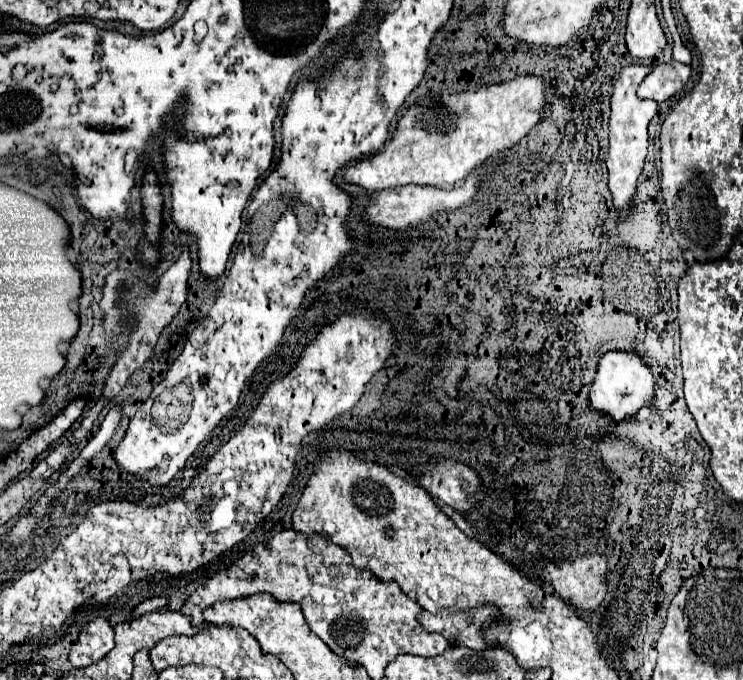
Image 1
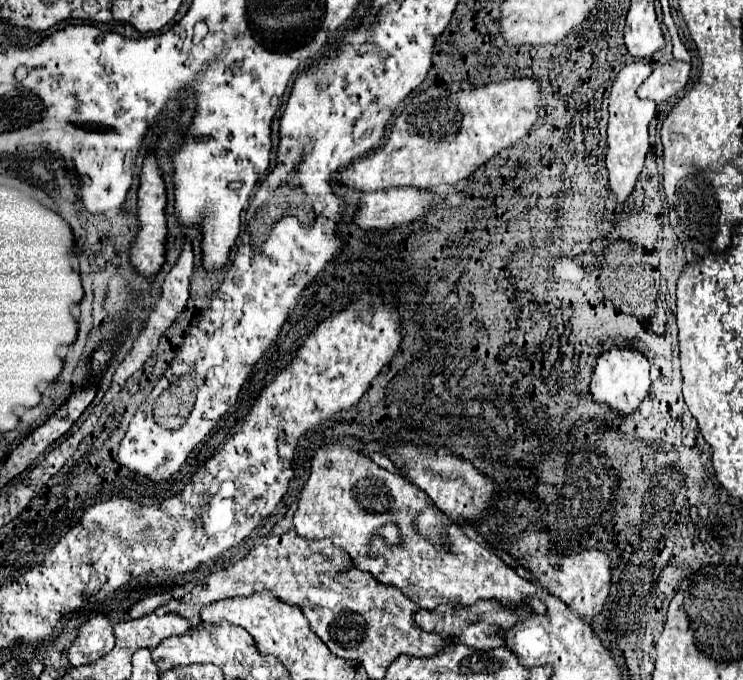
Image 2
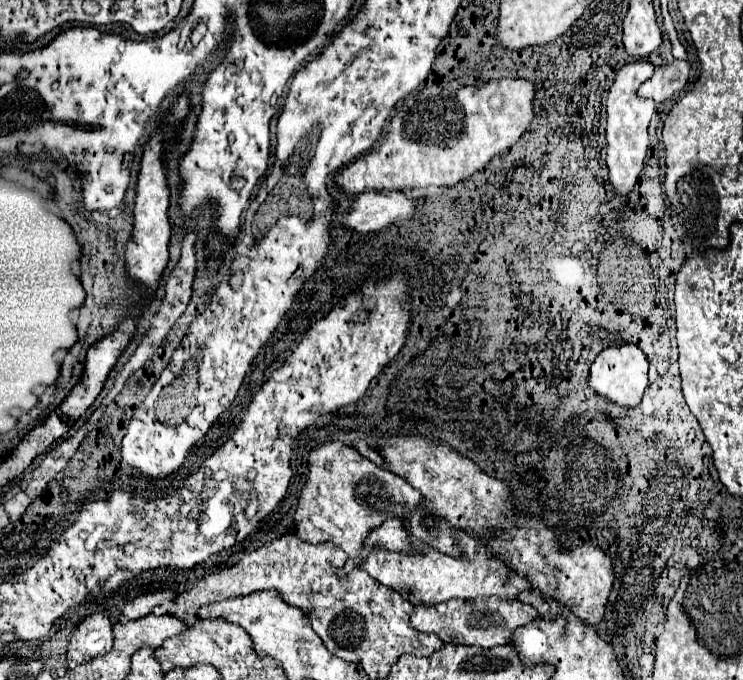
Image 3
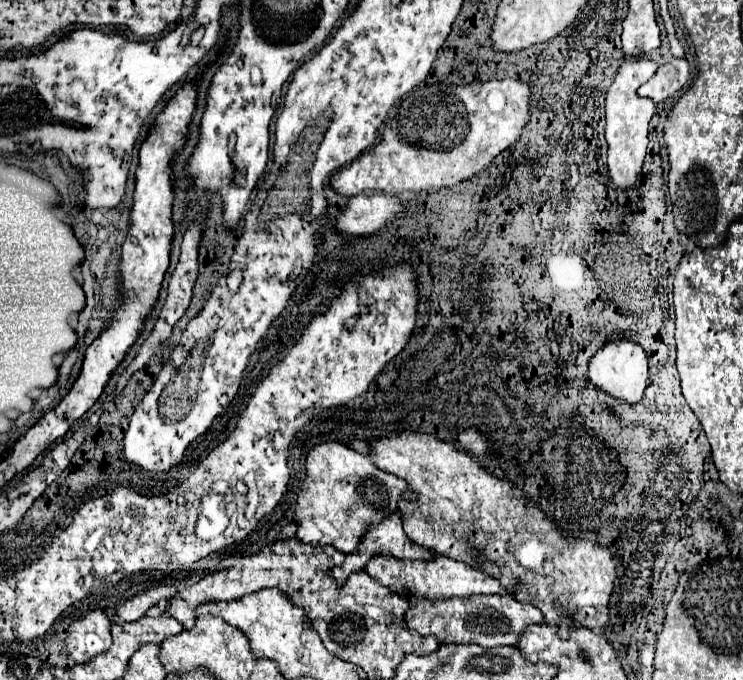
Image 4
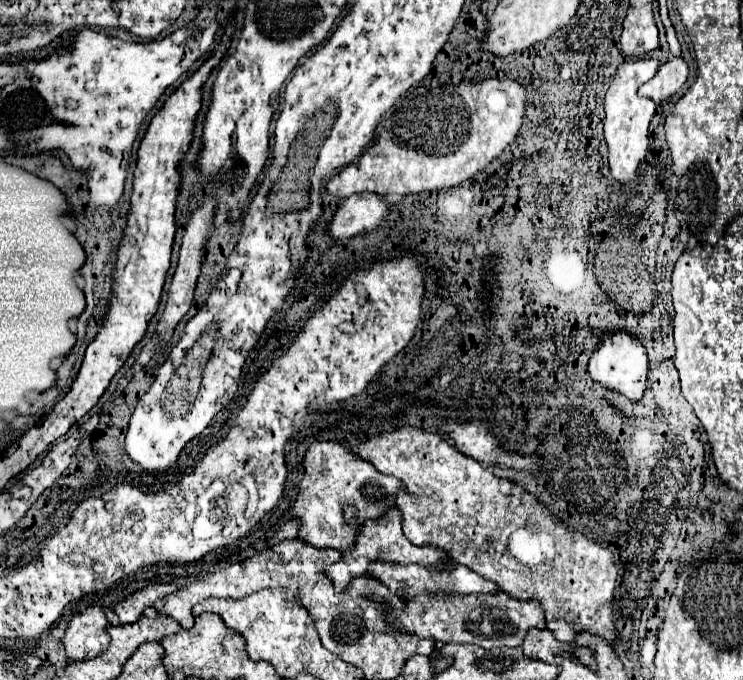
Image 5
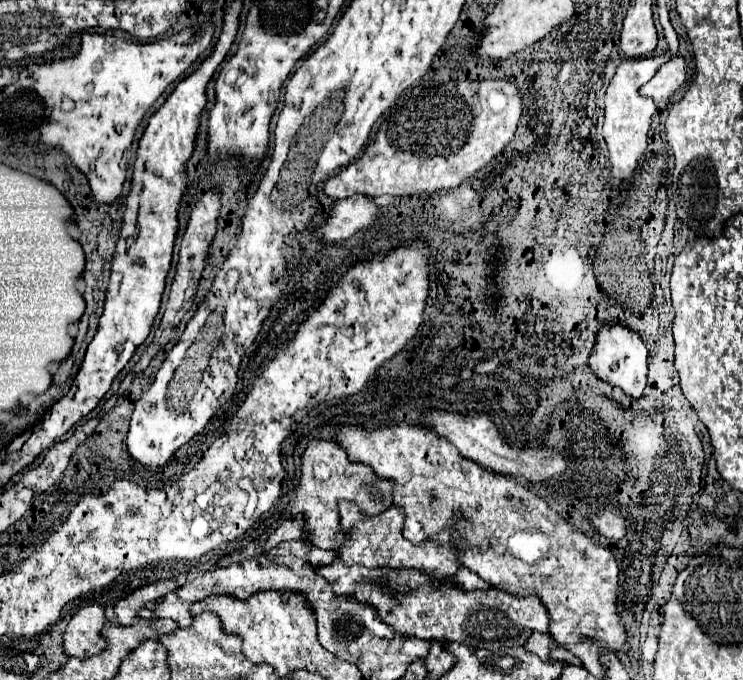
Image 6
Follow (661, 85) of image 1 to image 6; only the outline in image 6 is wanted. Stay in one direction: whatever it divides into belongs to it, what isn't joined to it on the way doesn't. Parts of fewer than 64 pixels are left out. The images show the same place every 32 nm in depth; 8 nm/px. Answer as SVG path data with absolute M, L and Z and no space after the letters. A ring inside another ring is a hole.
M674 56L666 64L660 66L660 70L656 72L656 76L650 82L646 82L640 88L640 94L652 98L654 102L666 100L682 86L684 78L686 78L684 58L682 56Z

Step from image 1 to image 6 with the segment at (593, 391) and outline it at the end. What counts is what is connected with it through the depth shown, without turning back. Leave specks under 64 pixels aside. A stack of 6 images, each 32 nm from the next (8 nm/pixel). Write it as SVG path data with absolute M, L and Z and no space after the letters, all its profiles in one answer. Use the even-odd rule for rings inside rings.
M602 322L598 326L596 344L594 344L594 350L592 350L588 362L598 378L610 382L612 386L622 388L632 398L642 396L644 386L646 386L646 374L648 374L648 350L646 350L642 338L636 332L632 332L630 328Z

